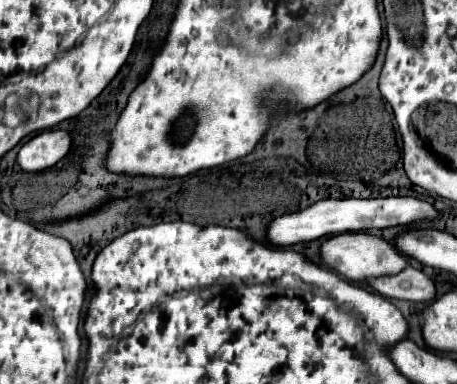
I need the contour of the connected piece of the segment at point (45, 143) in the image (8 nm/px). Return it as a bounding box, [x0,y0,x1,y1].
[17,129,74,172]

